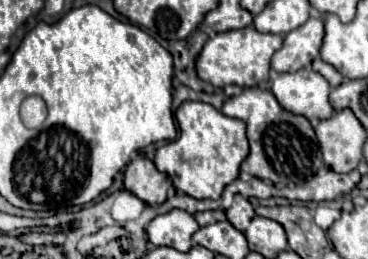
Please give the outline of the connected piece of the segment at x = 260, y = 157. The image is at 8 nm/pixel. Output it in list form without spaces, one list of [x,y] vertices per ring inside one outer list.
[[[260,86],[244,88],[238,96],[232,96],[224,102],[222,112],[248,124],[250,154],[242,162],[244,172],[274,184],[296,184],[316,174],[316,170],[322,166],[320,144],[310,122],[304,116],[284,110],[270,90]]]

